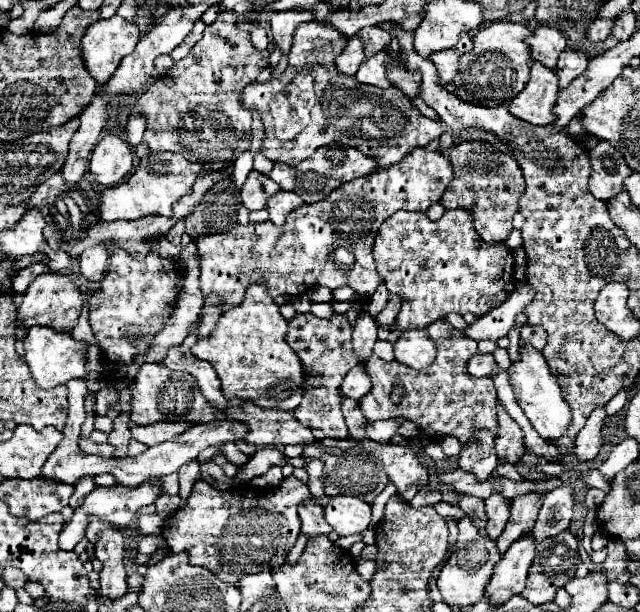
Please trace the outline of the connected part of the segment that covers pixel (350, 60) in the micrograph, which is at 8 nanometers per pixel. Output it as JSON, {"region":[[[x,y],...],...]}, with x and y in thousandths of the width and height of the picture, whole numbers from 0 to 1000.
{"region":[[[548,59],[545,62],[545,75],[539,78],[539,85],[533,88],[533,95],[527,95],[527,111],[539,121],[555,121],[564,108],[564,101],[570,98],[570,85],[567,85],[567,65],[564,59]]]}

